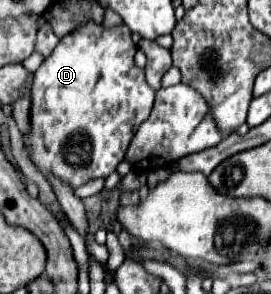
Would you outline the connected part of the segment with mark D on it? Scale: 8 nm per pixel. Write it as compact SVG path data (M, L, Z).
M87 20L63 36L57 48L43 60L33 76L31 132L25 136L25 146L43 174L53 170L53 174L61 174L65 182L77 188L91 178L109 176L125 158L137 126L149 118L155 100L155 90L147 84L143 68L135 64L135 52L137 46L131 40L131 30L125 24L105 28L103 24Z

